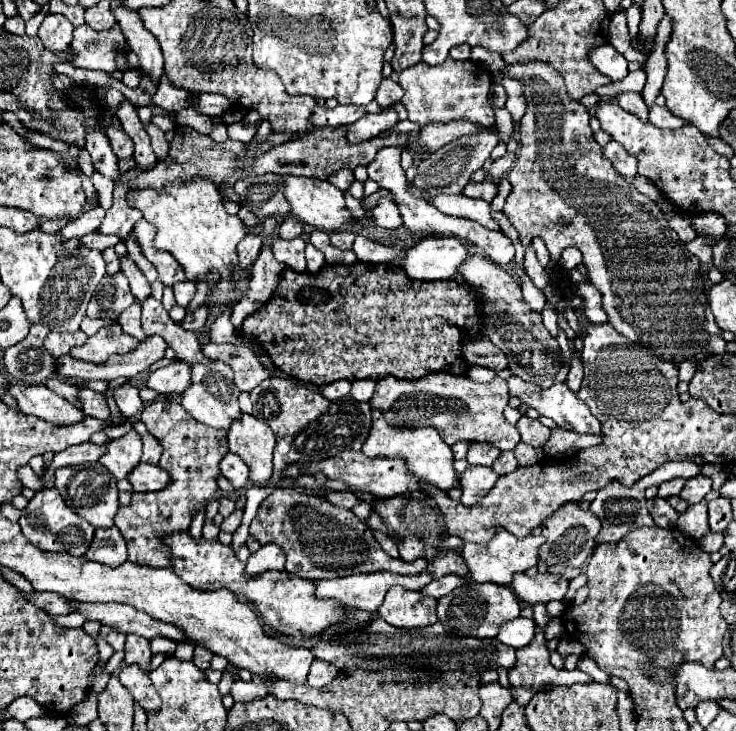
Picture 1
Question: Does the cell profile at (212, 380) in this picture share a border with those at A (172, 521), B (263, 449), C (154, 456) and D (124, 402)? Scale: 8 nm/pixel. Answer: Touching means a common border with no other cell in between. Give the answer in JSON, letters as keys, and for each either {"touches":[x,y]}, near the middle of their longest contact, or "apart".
{"A":{"touches":[198,420]},"B":{"touches":[234,422]},"C":"apart","D":"apart"}

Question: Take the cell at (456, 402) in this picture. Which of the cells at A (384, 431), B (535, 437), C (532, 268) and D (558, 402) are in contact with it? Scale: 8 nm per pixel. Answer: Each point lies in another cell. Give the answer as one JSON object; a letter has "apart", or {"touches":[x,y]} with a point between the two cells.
{"A":{"touches":[411,427]},"B":{"touches":[518,432]},"C":"apart","D":{"touches":[507,388]}}

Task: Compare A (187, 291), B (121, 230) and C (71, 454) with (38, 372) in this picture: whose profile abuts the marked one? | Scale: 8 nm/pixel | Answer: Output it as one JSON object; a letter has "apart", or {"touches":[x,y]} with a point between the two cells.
{"A":"apart","B":"apart","C":"apart"}

